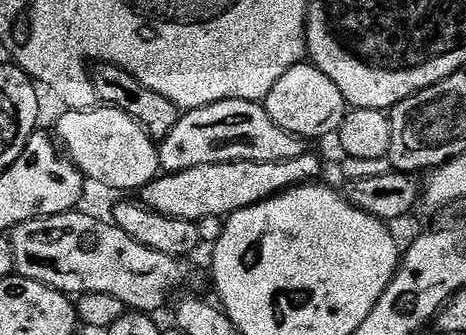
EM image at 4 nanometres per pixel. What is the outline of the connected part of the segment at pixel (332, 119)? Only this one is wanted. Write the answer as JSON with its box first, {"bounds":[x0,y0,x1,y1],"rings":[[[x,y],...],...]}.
{"bounds":[263,61,350,141],"rings":[[[311,61],[291,67],[279,79],[278,85],[270,89],[263,104],[279,127],[286,129],[291,135],[299,135],[305,141],[320,139],[331,131],[332,134],[339,132],[342,121],[350,110],[342,95],[342,89],[338,89],[338,85]]]}

